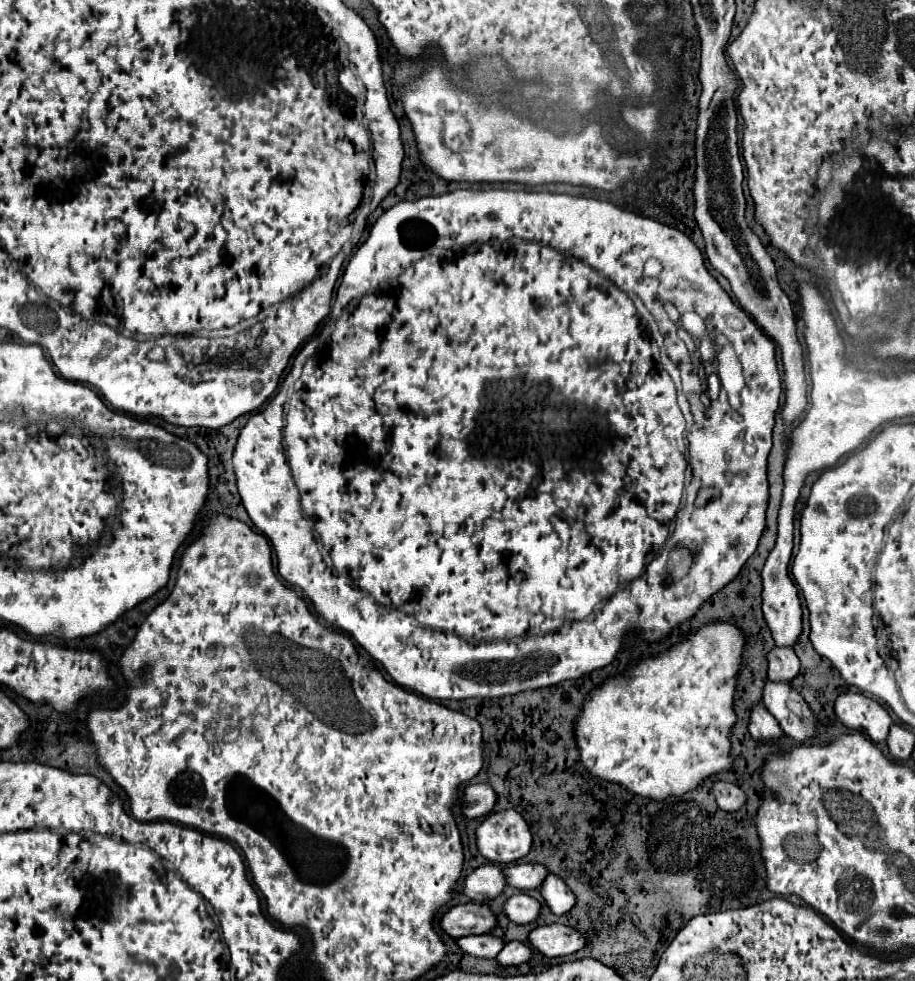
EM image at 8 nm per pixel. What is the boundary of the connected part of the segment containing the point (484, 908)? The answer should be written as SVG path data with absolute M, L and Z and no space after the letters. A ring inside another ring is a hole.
M465 903L451 907L443 919L441 927L451 937L467 937L467 935L481 935L495 929L497 917L491 911L489 905L477 905L477 903Z

